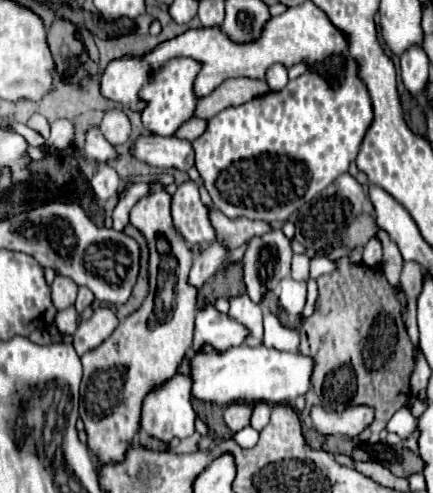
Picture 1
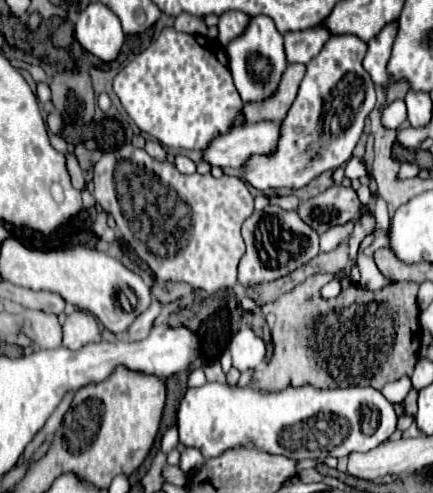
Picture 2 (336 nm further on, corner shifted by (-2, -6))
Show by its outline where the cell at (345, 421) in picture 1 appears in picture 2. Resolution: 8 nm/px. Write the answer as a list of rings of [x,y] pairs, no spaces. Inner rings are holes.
[[[208,382],[200,388],[190,388],[178,408],[180,442],[198,448],[206,460],[236,446],[254,446],[290,460],[348,456],[352,452],[368,452],[386,442],[396,430],[396,422],[394,406],[370,386],[336,390],[288,386],[280,392],[262,394],[254,388]]]

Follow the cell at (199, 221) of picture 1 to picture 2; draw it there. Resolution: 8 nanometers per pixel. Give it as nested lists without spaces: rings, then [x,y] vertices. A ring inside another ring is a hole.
[[[178,154],[178,156],[174,158],[174,166],[176,166],[182,174],[192,174],[192,172],[196,172],[196,164],[194,164],[188,156],[182,156],[182,154]]]

